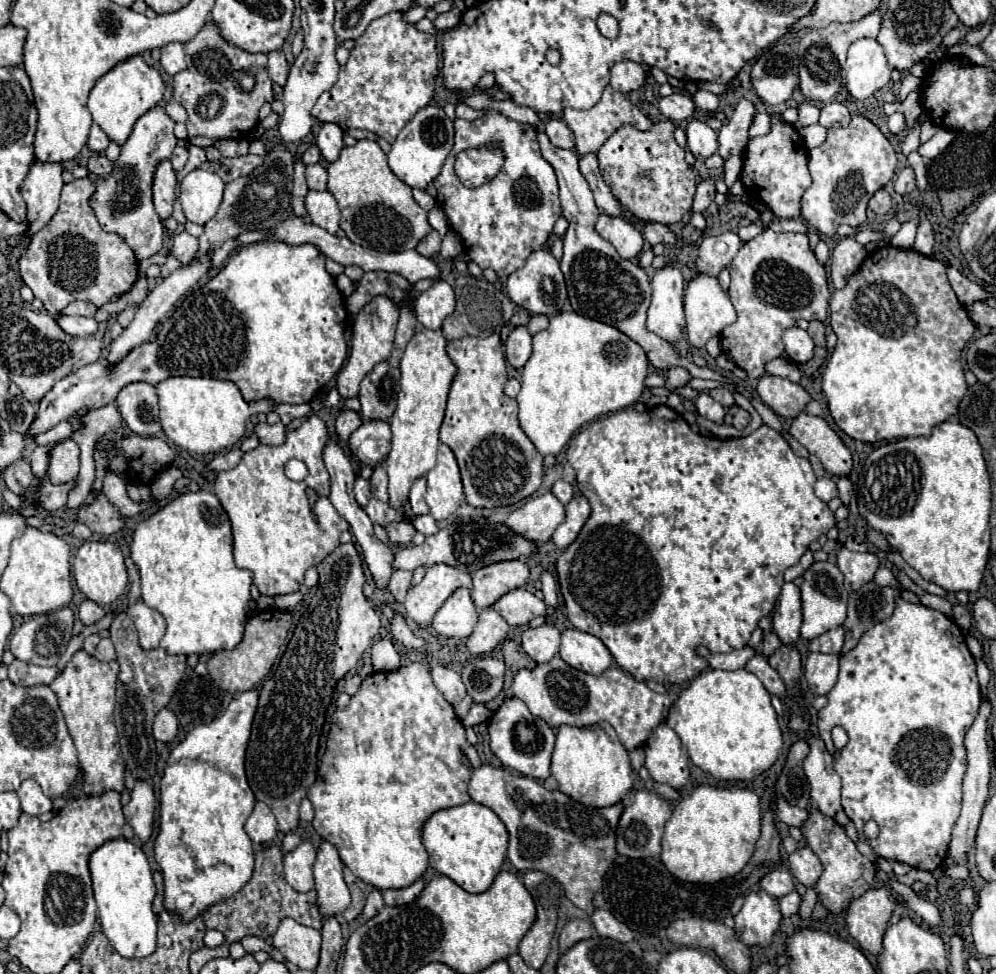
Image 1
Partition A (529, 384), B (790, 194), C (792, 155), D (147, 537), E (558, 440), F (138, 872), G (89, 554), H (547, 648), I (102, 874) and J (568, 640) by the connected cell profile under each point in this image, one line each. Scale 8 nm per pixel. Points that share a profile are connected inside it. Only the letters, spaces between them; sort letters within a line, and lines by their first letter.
A E
B C
D
F I
G
H
J

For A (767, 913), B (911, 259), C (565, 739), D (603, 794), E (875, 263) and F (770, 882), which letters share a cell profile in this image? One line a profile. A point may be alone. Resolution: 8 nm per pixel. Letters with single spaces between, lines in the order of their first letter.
A
B E
C D
F

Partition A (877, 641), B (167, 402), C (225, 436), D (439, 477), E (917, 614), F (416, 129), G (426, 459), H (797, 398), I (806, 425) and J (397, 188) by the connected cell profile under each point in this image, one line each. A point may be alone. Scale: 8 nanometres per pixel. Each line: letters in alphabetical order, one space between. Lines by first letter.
A E
B C
D
F
G
H
I
J

